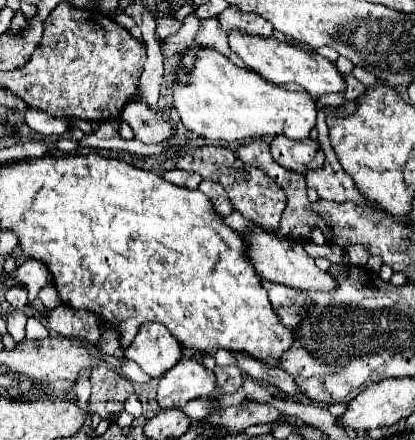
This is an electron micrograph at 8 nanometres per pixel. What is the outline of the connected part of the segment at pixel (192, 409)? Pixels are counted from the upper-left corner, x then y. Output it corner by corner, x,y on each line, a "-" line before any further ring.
198,398
198,402
188,402
188,404
182,408
182,412
184,412
190,420
200,422
200,418
204,420
208,414
212,414
212,412
218,410
218,408
212,408
212,404
214,404
214,402
210,402
210,398

